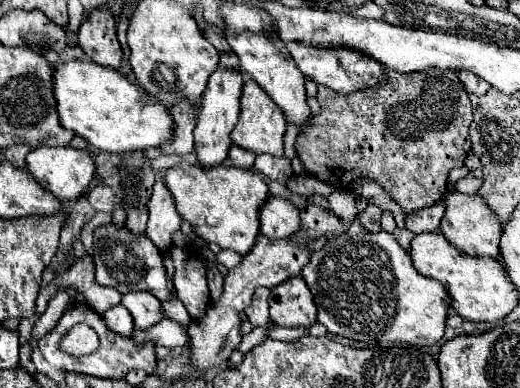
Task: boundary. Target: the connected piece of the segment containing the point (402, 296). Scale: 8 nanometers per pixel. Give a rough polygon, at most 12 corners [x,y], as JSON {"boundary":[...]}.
{"boundary":[[387,231],[337,235],[301,277],[317,321],[427,347],[451,297]]}

